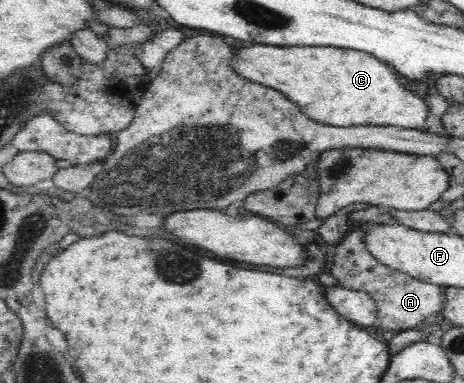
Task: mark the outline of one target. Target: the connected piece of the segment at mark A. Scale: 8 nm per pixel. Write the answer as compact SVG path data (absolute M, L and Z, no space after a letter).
M366 227L352 230L331 248L330 272L342 287L364 291L372 297L378 307L378 326L386 333L399 333L418 328L419 324L432 313L444 307L445 288L433 283L420 282L408 275L401 275L396 269L380 263L369 251L364 238Z

